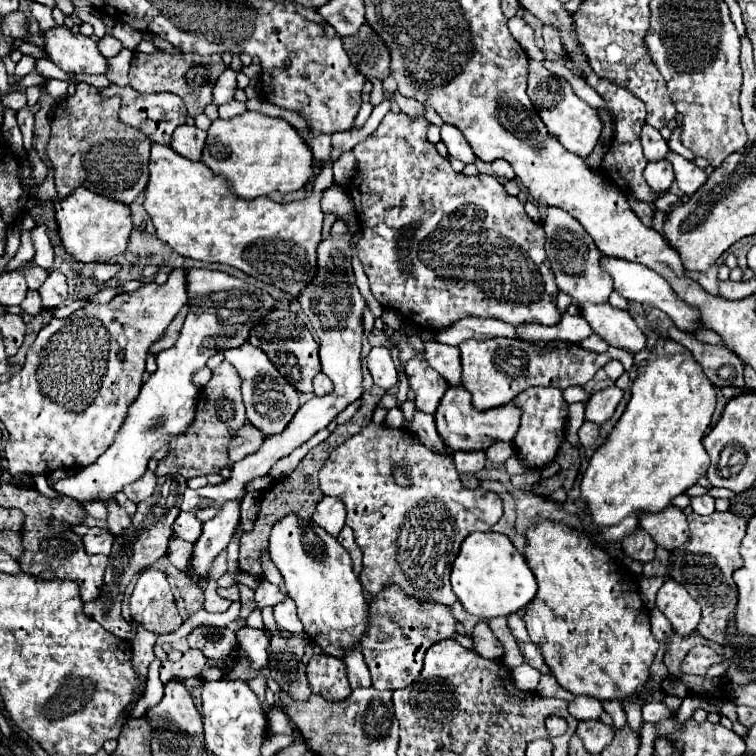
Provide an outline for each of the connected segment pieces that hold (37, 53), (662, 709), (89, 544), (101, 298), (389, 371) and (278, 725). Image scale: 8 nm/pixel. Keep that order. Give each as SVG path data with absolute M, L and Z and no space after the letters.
M15 40L13 48L19 48L21 52L25 52L25 54L31 54L31 56L35 56L35 58L41 58L41 56L45 56L41 48L37 48L35 44L27 44L25 40Z
M649 702L643 706L643 720L645 722L659 722L663 718L671 718L673 712L663 702Z
M73 526L71 527L75 534L81 536L85 552L89 556L93 554L103 554L109 556L111 554L111 546L113 546L113 534L109 530L103 528L89 528L89 526Z
M104 288L90 298L92 304L105 304L110 302L118 294L118 288Z
M385 346L371 348L367 356L367 368L373 376L375 386L381 386L385 390L391 390L397 386L397 370L395 370L395 362L391 358L389 348Z
M273 706L273 708L267 712L267 718L269 718L269 724L271 724L271 732L273 732L273 734L293 734L291 722L289 722L287 714L283 712L283 708Z

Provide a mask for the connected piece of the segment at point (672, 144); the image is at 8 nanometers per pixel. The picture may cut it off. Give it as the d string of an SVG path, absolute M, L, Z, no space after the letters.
M682 125L677 126L673 131L671 138L668 142L669 149L680 154L681 156L685 157L689 161L694 162L695 156L694 154L687 148L685 148L681 143L681 133L683 127Z

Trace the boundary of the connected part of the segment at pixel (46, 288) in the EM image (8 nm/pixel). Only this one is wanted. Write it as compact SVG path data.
M51 270L49 278L39 288L45 308L57 308L67 300L67 282L59 270Z

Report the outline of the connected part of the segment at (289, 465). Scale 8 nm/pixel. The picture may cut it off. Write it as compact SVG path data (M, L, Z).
M325 428L325 430L319 430L311 440L307 440L303 446L299 446L299 448L295 448L289 456L285 456L285 458L281 458L273 468L271 468L271 476L275 478L275 480L279 480L279 478L283 478L283 476L287 476L287 474L291 474L295 468L297 468L297 464L301 462L301 458L311 450L311 448L315 448L317 444L321 444L325 438L329 436L329 430Z

